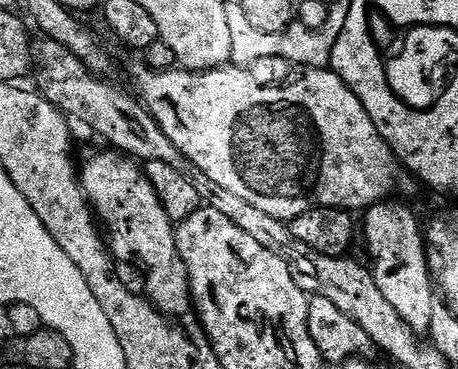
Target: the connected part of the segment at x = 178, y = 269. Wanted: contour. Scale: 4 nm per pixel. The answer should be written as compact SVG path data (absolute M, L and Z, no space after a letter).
M117 151L105 152L87 159L86 166L81 166L80 180L86 200L108 238L111 254L119 262L135 261L142 265L146 272L145 296L165 317L175 319L189 313L191 316L190 280L174 238L175 222L164 211L164 203L160 203L160 195L156 195L156 187L146 178L143 166Z

